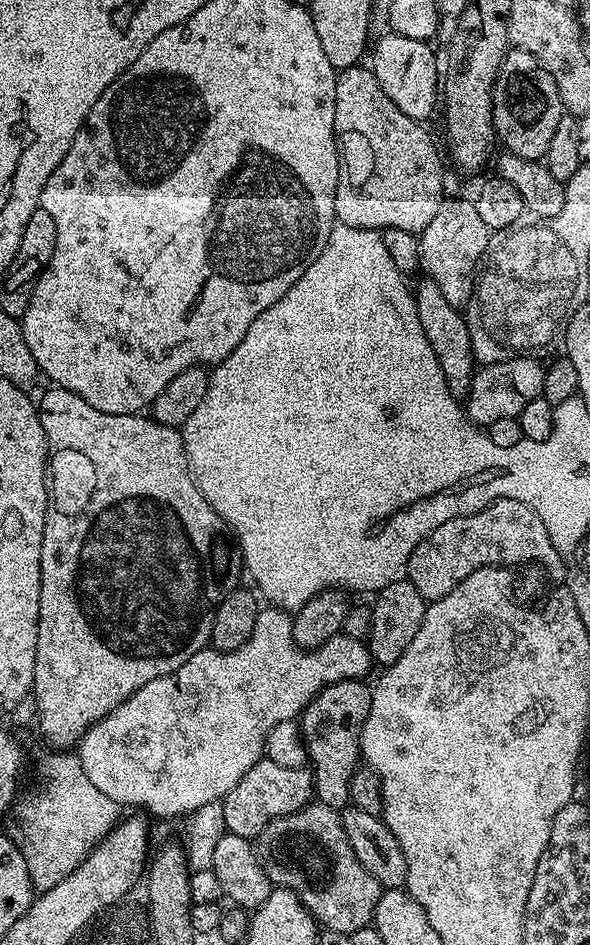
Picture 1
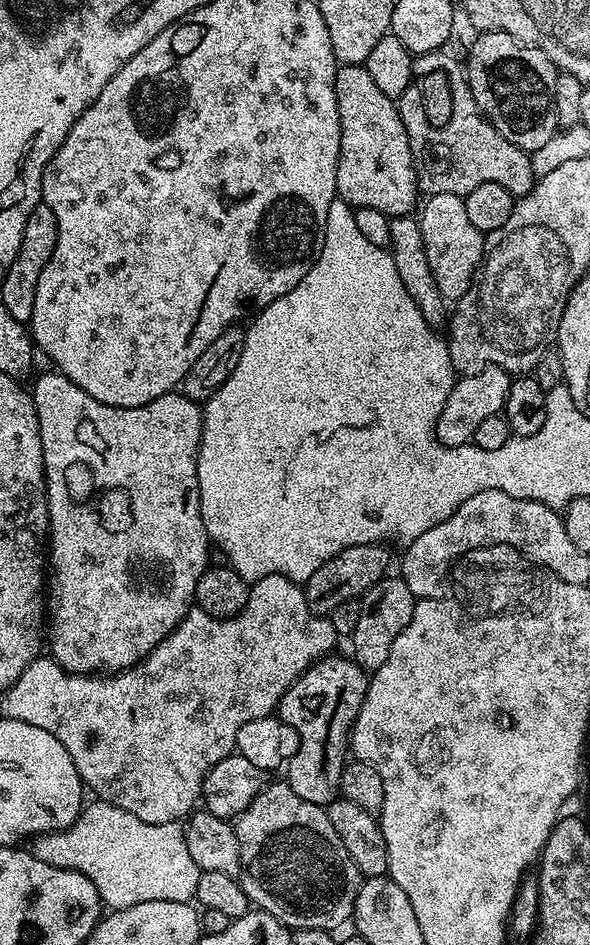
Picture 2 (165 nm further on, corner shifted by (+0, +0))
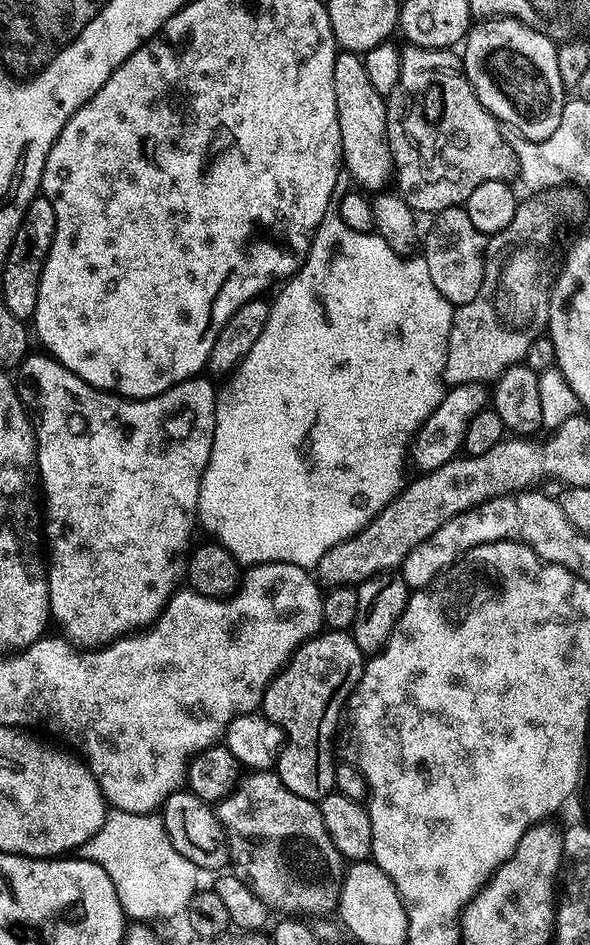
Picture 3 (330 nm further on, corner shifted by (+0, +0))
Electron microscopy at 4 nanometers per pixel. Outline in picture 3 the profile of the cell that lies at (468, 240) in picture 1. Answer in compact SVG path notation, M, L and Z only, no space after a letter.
M464 207L447 208L435 213L432 225L428 228L428 233L422 236L422 255L430 270L430 278L434 286L438 289L438 294L446 298L453 306L459 306L466 302L474 302L479 288L482 286L482 274L484 273L484 255L488 249L488 237L470 222L470 214L466 214Z

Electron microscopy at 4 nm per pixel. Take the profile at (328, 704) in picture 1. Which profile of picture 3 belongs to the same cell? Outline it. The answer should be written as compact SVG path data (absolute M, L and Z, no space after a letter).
M324 630L310 637L268 684L262 714L283 730L285 739L274 771L286 790L294 790L298 798L318 802L335 789L334 741L342 713L362 678L365 663L365 653L358 650L347 631Z

